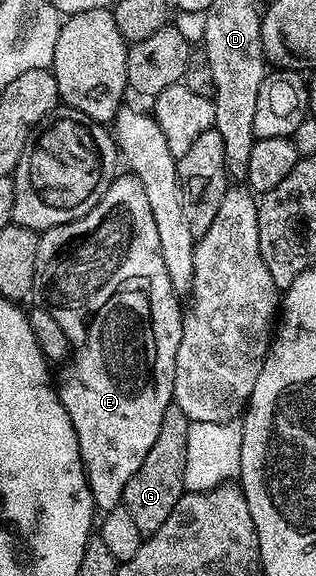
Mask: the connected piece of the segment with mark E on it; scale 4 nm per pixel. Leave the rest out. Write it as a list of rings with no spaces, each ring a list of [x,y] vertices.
[[[133,173],[125,174],[119,174],[115,178],[104,193],[104,197],[100,197],[100,201],[96,201],[96,205],[92,205],[92,209],[88,213],[84,213],[84,217],[41,232],[36,249],[36,275],[33,290],[33,294],[38,295],[37,302],[46,306],[48,313],[52,313],[52,317],[56,317],[56,321],[60,321],[60,329],[64,329],[66,339],[70,343],[72,354],[65,364],[67,367],[63,369],[62,376],[59,379],[57,376],[56,390],[72,421],[72,429],[76,429],[76,441],[80,449],[82,468],[94,498],[95,508],[102,513],[111,511],[121,504],[128,481],[132,481],[136,469],[140,469],[140,465],[144,465],[144,457],[148,457],[148,449],[152,449],[156,437],[160,437],[160,425],[164,421],[164,413],[172,405],[174,397],[176,349],[180,349],[184,318],[184,307],[182,311],[181,305],[178,304],[181,303],[180,296],[172,289],[168,269],[164,269],[164,257],[160,253],[160,233],[156,233],[156,220],[152,217],[152,205],[148,205],[148,197],[144,194],[144,185],[140,185],[140,181]]]

